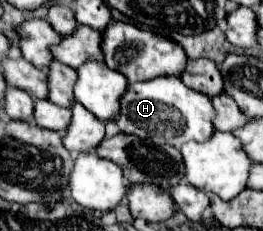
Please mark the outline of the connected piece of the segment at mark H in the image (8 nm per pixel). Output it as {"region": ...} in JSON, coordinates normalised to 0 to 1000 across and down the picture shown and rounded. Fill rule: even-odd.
{"region":[[[593,333],[570,351],[494,359],[479,403],[456,420],[456,481],[426,515],[464,576],[525,584],[532,602],[570,593],[593,628],[662,628],[707,610],[776,610],[806,593],[806,446],[798,420],[707,377],[684,333]]]}

